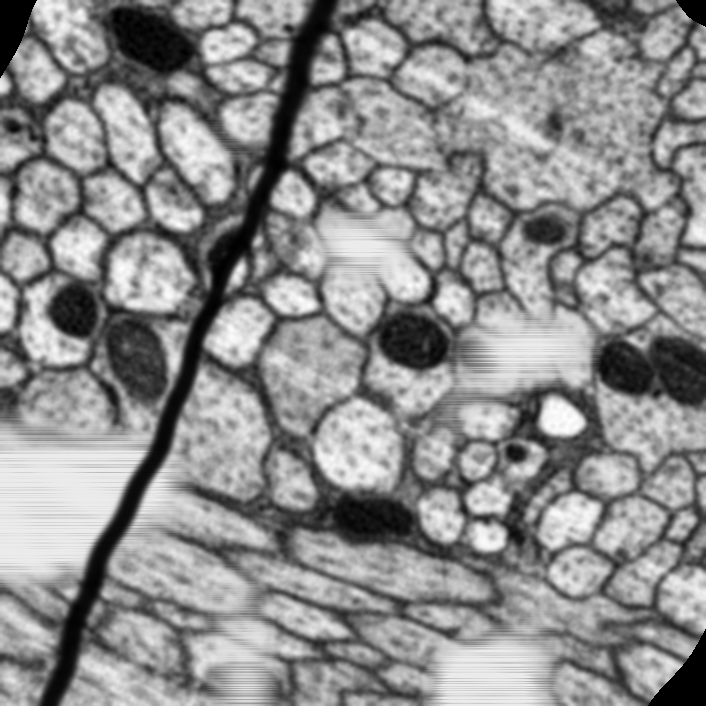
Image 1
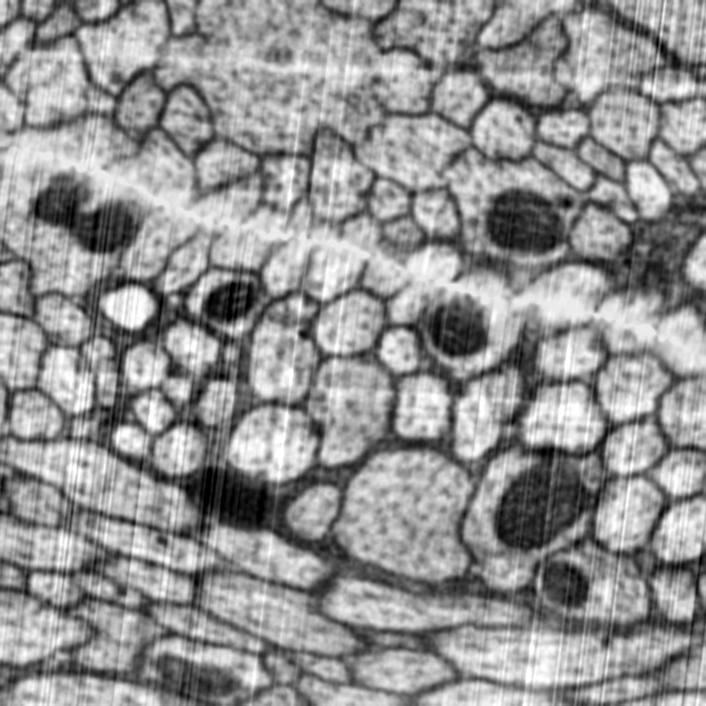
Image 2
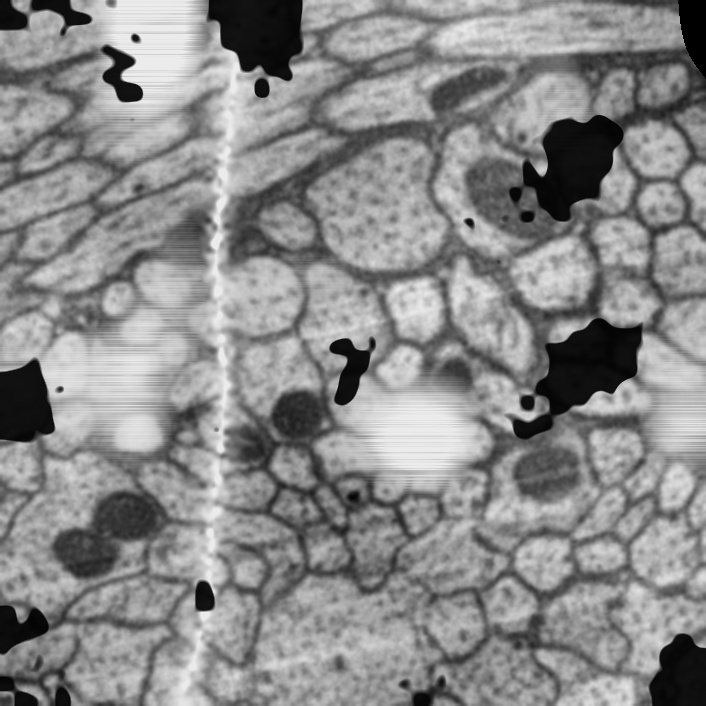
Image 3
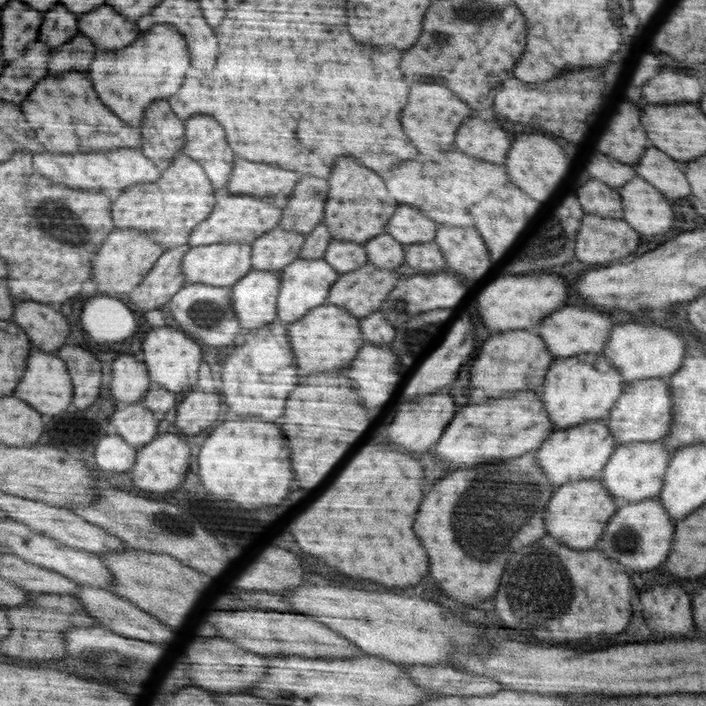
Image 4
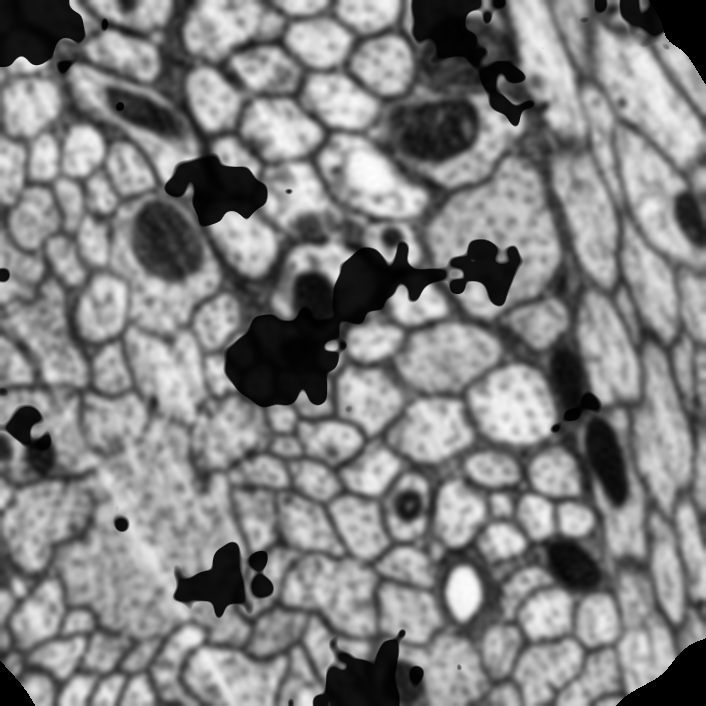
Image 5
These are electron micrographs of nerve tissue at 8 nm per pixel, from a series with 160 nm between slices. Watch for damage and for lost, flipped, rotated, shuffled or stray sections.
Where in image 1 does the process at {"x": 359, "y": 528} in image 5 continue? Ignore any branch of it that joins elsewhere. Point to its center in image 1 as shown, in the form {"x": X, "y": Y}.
{"x": 498, "y": 311}

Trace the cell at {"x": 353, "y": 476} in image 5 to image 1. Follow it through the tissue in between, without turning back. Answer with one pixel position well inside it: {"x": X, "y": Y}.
{"x": 452, "y": 299}

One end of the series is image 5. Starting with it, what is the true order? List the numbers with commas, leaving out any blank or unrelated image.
5, 4, 2, 3, 1

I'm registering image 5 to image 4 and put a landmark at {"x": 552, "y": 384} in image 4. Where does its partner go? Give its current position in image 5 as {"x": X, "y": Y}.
{"x": 275, "y": 148}

